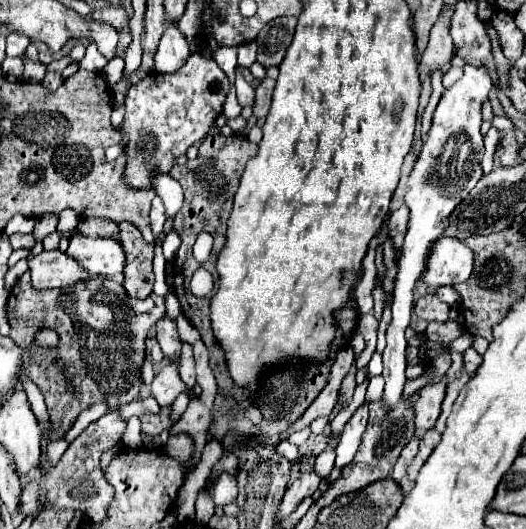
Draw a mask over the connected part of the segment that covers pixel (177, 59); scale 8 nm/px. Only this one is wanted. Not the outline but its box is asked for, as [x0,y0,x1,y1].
[155,27,191,73]

